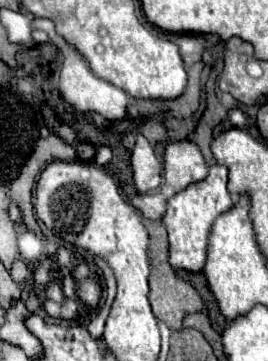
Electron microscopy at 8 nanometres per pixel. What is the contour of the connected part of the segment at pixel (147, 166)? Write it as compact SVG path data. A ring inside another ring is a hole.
M138 133L136 135L136 147L132 149L132 173L134 173L134 187L138 189L138 193L148 193L154 191L156 187L160 187L162 183L162 165L154 155L152 145L148 143L148 139Z

